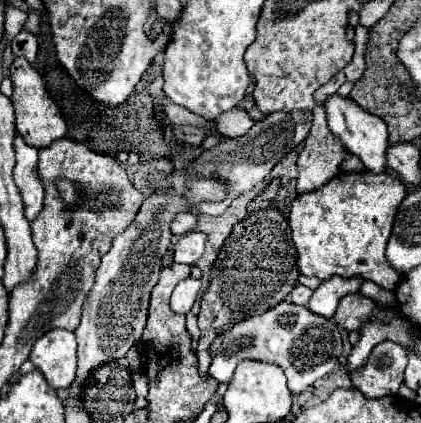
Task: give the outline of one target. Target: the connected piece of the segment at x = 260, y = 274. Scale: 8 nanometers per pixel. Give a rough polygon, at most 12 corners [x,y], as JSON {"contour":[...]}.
{"contour":[[272,203],[218,251],[198,327],[198,371],[230,325],[298,285],[296,249]]}

